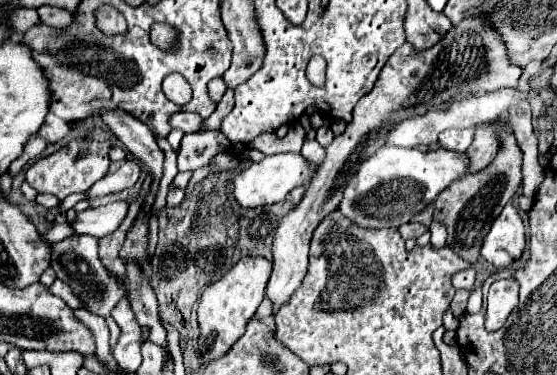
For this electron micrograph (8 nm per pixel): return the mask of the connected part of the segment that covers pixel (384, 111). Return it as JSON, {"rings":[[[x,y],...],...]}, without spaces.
{"rings":[[[467,17],[463,19],[457,27],[453,27],[435,47],[427,49],[427,51],[413,51],[413,47],[409,47],[409,43],[401,45],[385,63],[385,67],[381,69],[381,75],[373,87],[373,91],[369,91],[357,105],[353,111],[353,121],[347,125],[347,129],[337,135],[333,139],[333,143],[325,149],[325,161],[317,167],[317,175],[313,175],[303,199],[299,201],[299,205],[295,205],[279,223],[273,245],[271,245],[271,263],[273,263],[273,271],[271,271],[271,279],[267,283],[267,297],[273,301],[273,315],[275,311],[289,301],[289,297],[295,293],[295,289],[301,285],[305,271],[307,271],[307,253],[309,253],[309,241],[313,231],[317,229],[317,223],[321,223],[321,219],[325,219],[325,215],[329,215],[329,211],[333,211],[343,195],[343,187],[349,183],[351,175],[357,171],[357,167],[377,149],[381,149],[385,145],[385,135],[389,133],[389,127],[393,127],[393,123],[407,119],[411,115],[423,115],[431,109],[439,109],[445,101],[449,101],[451,97],[455,97],[457,93],[485,93],[485,91],[497,91],[501,87],[519,87],[519,77],[521,77],[521,69],[513,67],[507,59],[507,49],[505,43],[501,41],[499,33],[495,29],[489,27],[489,23],[483,17]]]}

